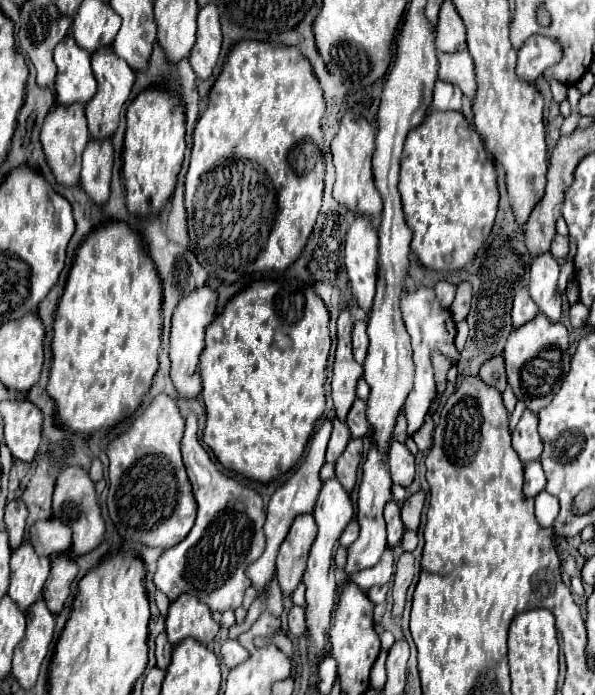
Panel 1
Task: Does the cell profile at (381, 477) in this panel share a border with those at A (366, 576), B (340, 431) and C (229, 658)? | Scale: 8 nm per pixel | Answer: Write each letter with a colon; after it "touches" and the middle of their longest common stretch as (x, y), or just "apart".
A: touches (368, 567)
B: apart
C: apart

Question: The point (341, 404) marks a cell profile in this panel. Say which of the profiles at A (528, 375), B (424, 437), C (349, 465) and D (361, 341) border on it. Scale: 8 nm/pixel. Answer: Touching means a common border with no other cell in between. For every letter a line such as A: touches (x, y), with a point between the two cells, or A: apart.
A: apart
B: apart
C: apart
D: touches (352, 346)

